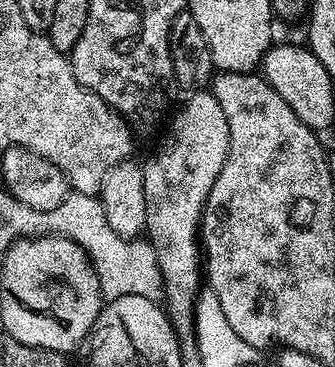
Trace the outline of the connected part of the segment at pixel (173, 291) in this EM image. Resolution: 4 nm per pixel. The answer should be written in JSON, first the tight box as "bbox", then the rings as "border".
{"bbox":[142,90,230,348],"border":[[[196,90],[184,100],[184,105],[172,116],[160,145],[152,152],[148,161],[143,161],[142,186],[146,194],[146,222],[144,232],[158,260],[160,277],[165,284],[162,307],[168,314],[168,321],[176,330],[176,340],[181,347],[192,348],[196,344],[196,297],[202,288],[202,249],[200,246],[200,215],[204,203],[228,157],[230,126],[226,126],[226,114],[218,106],[211,90]]]}

